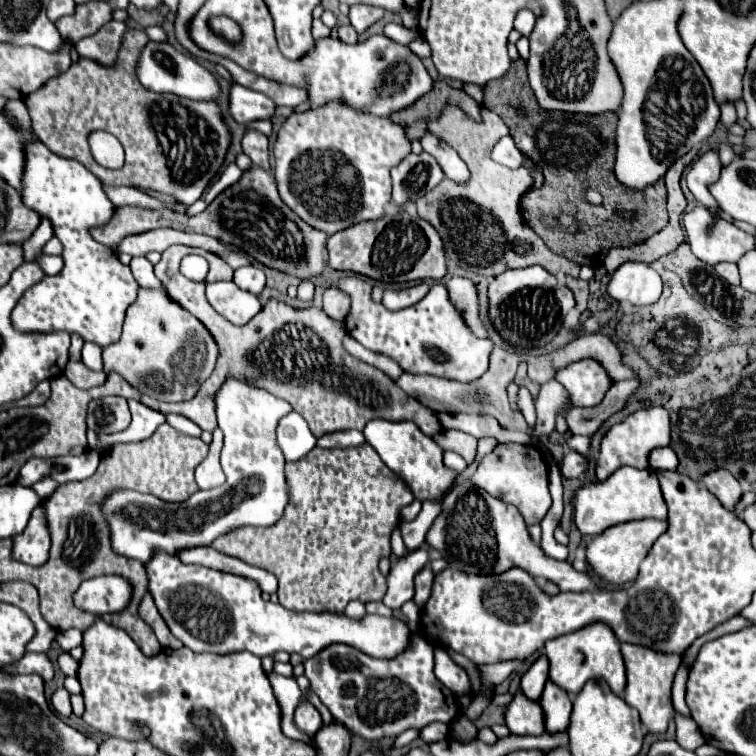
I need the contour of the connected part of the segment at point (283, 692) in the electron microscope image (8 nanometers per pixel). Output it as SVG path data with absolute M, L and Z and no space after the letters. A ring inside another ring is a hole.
M270 672L268 678L270 678L270 684L274 688L274 696L278 700L280 712L282 712L282 732L284 732L284 736L288 736L290 740L296 740L296 742L304 742L304 744L314 748L314 736L302 732L294 724L294 710L296 710L300 698L302 698L302 692L300 692L296 680L274 674L274 672Z

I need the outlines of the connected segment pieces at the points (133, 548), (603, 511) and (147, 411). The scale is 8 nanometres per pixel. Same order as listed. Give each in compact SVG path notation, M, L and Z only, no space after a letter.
M234 378L224 382L216 396L216 416L218 428L224 434L220 458L226 482L220 488L200 490L186 502L178 504L162 502L152 494L114 490L104 502L114 550L146 564L156 550L176 556L194 546L210 546L216 538L242 526L274 524L290 500L284 474L284 454L276 442L278 422L290 412L292 406L286 400L274 398L266 390L254 390L242 382L234 382Z
M630 466L616 470L612 476L608 476L602 482L582 484L572 496L572 506L574 506L574 522L582 536L596 536L610 526L630 522L630 520L644 520L644 518L666 520L668 518L666 502L662 498L662 490L656 474L652 470L650 472L636 470Z
M128 400L130 412L132 412L132 424L128 430L120 434L98 434L98 452L106 454L108 448L116 444L128 444L128 442L140 442L154 434L154 430L164 424L164 414L144 406L138 400Z

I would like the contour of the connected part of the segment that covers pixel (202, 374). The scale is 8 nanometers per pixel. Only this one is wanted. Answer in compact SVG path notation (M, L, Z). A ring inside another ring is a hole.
M140 288L138 298L126 310L122 336L104 348L104 372L118 372L142 394L164 402L190 400L212 374L218 360L218 346L208 328L174 302L162 290ZM186 338L186 348L184 348Z

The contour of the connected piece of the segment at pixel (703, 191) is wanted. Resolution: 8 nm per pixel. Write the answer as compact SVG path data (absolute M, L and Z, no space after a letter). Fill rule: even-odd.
M706 152L702 154L696 162L692 162L690 170L688 170L688 188L694 194L694 198L698 200L698 204L702 204L710 214L716 214L720 210L720 206L716 204L716 200L710 194L710 184L716 182L716 178L720 178L720 160L718 160L718 152Z

